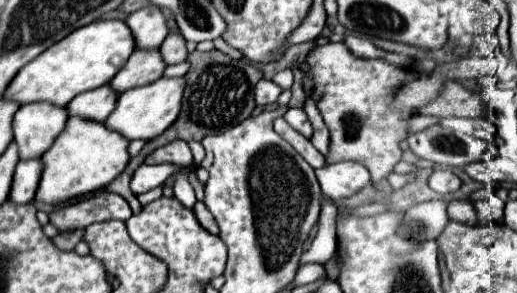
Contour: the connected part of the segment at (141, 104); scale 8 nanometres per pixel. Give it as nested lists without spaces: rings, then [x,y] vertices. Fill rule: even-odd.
[[[160,77],[154,83],[128,89],[120,93],[116,103],[116,111],[104,121],[112,131],[124,133],[126,139],[154,139],[162,131],[166,131],[178,117],[184,93],[184,77]]]

